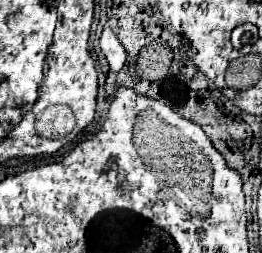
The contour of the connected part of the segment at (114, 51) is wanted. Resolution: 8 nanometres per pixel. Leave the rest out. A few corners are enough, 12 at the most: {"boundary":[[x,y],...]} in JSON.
{"boundary":[[110,28],[100,36],[100,50],[110,68],[120,72],[126,50]]}

